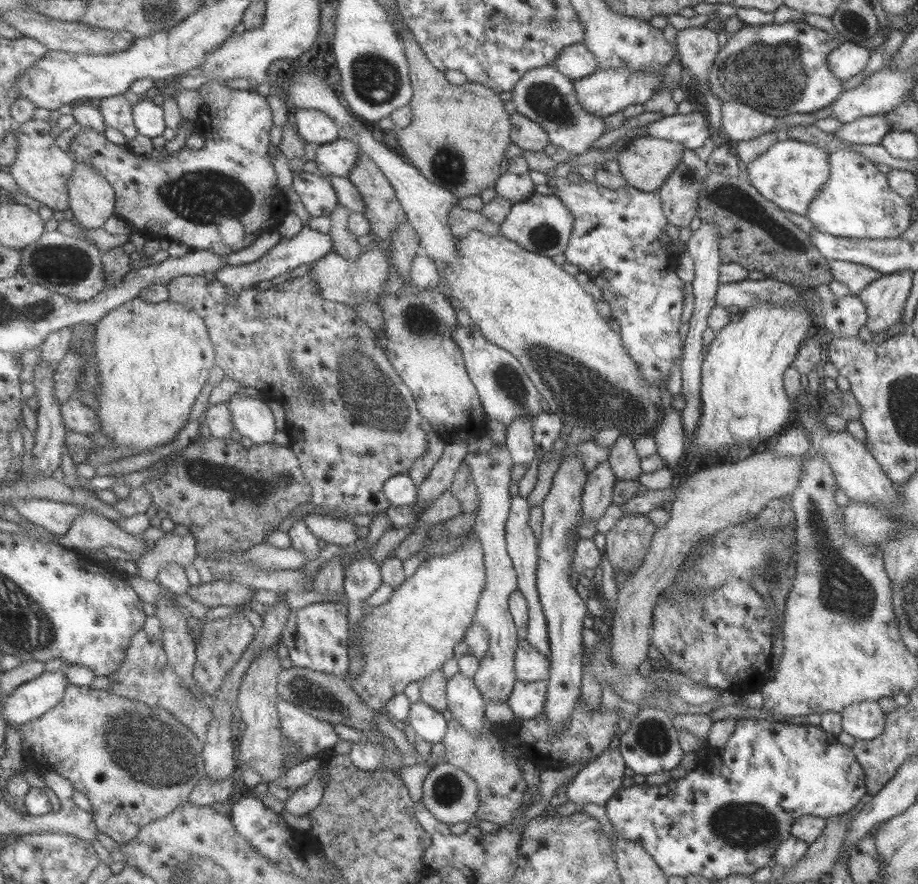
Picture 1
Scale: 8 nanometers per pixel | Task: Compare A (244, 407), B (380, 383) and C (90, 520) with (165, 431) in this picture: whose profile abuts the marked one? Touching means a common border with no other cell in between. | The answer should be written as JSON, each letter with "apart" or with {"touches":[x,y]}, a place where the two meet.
{"A":"apart","B":{"touches":[205,324]},"C":"apart"}

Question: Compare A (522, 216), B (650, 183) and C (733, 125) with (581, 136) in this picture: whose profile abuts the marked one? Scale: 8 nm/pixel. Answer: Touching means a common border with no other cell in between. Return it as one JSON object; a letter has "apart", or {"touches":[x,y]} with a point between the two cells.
{"A":"apart","B":"apart","C":"apart"}

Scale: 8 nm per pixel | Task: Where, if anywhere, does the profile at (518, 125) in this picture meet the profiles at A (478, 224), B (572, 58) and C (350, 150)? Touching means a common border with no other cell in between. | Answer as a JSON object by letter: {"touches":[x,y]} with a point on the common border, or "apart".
{"A":"apart","B":"apart","C":"apart"}

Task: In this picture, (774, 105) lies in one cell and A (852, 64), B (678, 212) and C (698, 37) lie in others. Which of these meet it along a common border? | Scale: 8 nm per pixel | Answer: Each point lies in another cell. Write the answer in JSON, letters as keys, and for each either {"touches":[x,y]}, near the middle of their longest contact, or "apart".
{"A":{"touches":[826,64]},"B":"apart","C":{"touches":[708,69]}}

